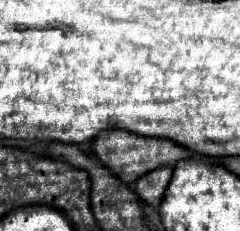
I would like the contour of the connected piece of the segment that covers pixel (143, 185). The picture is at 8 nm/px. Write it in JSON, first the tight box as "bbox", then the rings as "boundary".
{"bbox":[135,167,173,207],"boundary":[[[161,167],[153,173],[147,173],[145,177],[141,177],[137,183],[135,183],[135,191],[137,195],[147,201],[149,205],[153,207],[159,207],[161,201],[163,201],[163,195],[165,195],[165,189],[171,181],[171,175],[173,175],[173,169],[171,167]]]}

